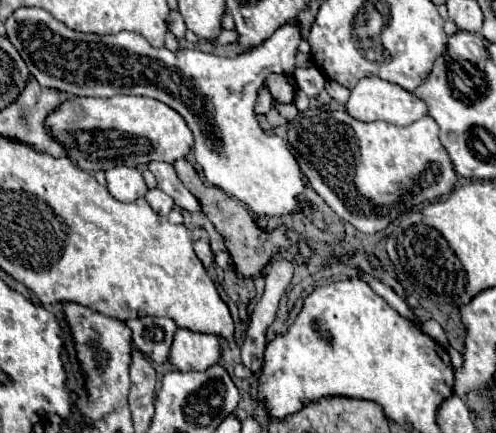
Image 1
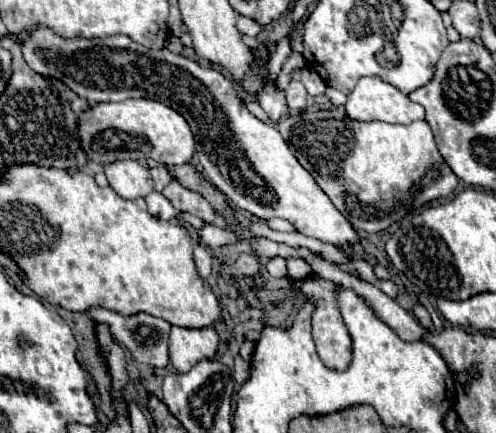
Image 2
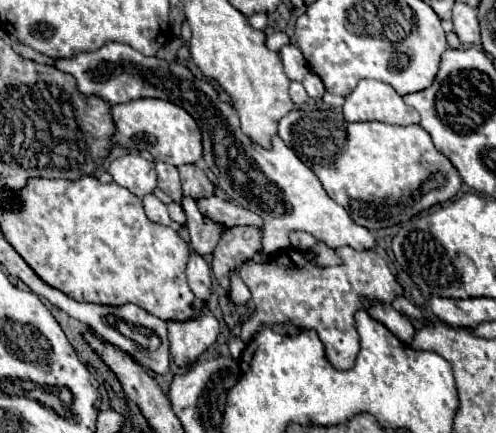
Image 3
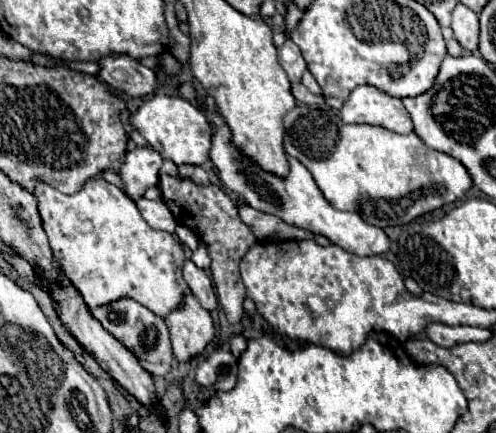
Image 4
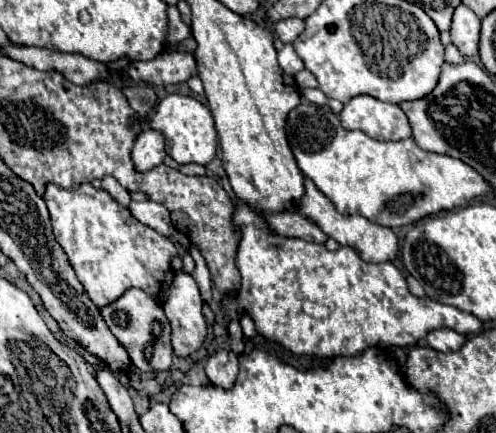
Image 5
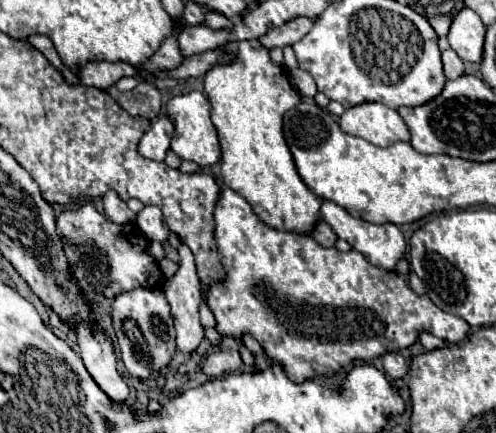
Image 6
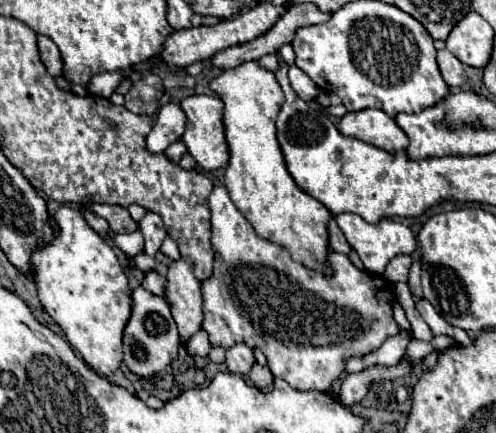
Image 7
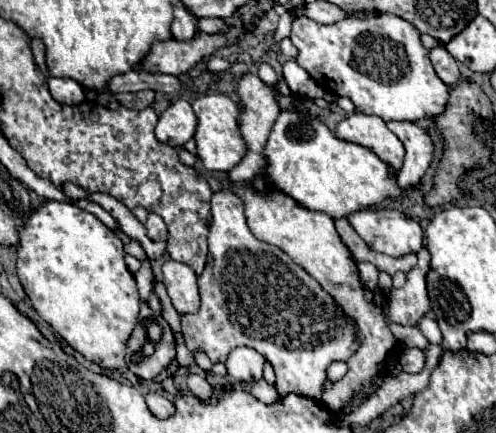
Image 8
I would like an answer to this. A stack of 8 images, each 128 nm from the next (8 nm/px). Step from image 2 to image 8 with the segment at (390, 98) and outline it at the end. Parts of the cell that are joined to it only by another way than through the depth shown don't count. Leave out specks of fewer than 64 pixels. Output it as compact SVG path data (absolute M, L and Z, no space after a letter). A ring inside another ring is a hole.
M350 114L336 126L336 136L346 142L360 144L372 150L382 162L386 162L392 170L402 168L404 146L402 142L386 128L386 122L378 116L368 114Z

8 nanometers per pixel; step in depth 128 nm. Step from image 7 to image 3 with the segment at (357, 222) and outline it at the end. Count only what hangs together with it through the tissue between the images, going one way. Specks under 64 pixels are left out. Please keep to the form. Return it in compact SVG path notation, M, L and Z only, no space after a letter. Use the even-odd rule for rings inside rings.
M108 42L100 50L82 52L72 58L58 58L56 68L76 78L82 94L98 94L110 104L130 102L138 98L162 98L182 106L202 130L204 160L216 174L218 186L230 200L262 216L266 228L262 228L262 252L274 254L288 248L288 234L302 230L330 248L350 246L354 250L372 250L376 240L372 232L356 224L350 214L338 206L322 188L316 174L276 136L272 148L264 150L244 136L236 110L230 104L218 100L218 92L212 82L198 80L192 72L178 64L160 58L150 58L130 48L128 44Z

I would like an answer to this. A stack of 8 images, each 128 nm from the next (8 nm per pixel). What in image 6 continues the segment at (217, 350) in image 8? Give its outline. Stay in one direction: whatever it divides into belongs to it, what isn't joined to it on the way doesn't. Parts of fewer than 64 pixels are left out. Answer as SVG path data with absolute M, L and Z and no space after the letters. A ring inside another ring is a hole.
M228 188L222 190L216 202L214 222L214 240L226 276L208 288L206 304L216 318L218 334L228 338L252 334L264 348L266 356L280 364L286 376L296 384L312 378L330 378L334 374L342 374L344 368L356 360L370 364L386 352L398 352L412 346L420 332L430 332L450 344L464 340L470 332L470 326L464 324L464 320L436 308L426 294L418 296L412 292L396 272L372 266L356 250L340 252L336 248L324 248L316 244L316 240L310 236L272 230L260 222L242 196ZM264 288L272 290L270 298L282 298L286 306L272 308L270 302L266 304L262 300Z

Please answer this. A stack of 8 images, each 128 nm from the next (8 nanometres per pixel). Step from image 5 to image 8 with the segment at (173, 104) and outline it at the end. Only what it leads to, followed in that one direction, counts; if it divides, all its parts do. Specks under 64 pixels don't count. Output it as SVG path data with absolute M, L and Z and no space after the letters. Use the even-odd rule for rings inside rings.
M204 94L192 102L192 108L200 120L194 140L196 140L198 156L204 162L204 168L230 172L248 152L246 142L240 132L240 124L238 124L240 106L234 100L230 100L226 94Z

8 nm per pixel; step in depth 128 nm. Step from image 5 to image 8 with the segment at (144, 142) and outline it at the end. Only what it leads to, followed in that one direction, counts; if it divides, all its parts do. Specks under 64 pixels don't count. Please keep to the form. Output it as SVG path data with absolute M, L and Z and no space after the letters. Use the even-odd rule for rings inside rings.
M176 100L166 108L156 126L156 138L172 146L184 146L196 132L198 118L188 100Z

